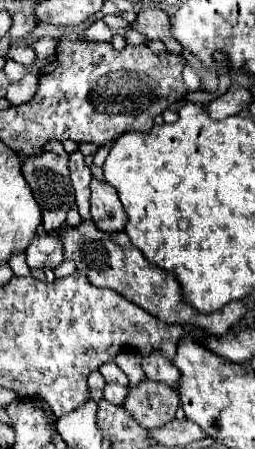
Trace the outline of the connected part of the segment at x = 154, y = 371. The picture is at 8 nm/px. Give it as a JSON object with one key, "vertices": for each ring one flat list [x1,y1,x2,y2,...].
{"vertices":[[152,351,150,359,142,357,142,369,144,369,148,379,162,381,168,387,174,387,178,383,178,379,180,379,180,371,172,365,172,361,162,359,162,355,158,355,158,351]]}

